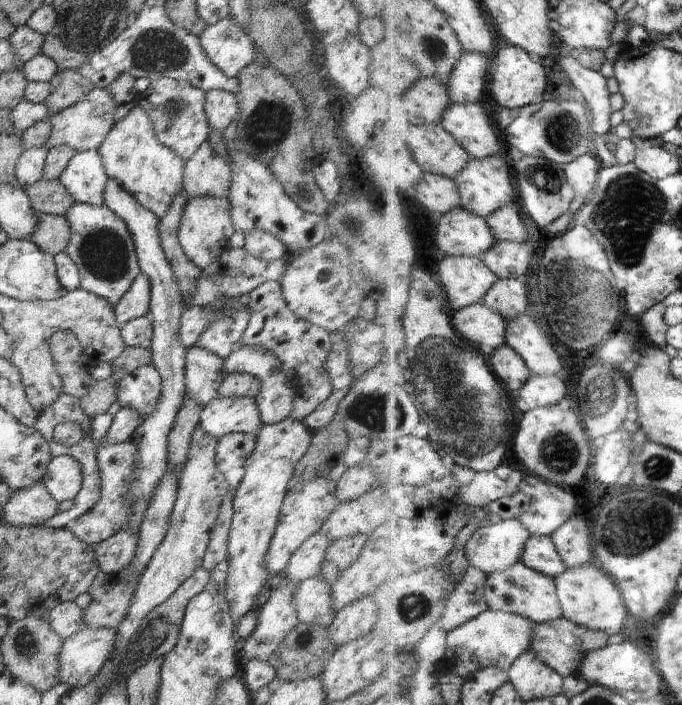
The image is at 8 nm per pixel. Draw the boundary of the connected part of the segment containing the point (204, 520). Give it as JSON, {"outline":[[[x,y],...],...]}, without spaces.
{"outline":[[[199,426],[192,434],[188,461],[181,473],[175,506],[171,513],[168,533],[144,573],[139,576],[126,617],[115,629],[114,654],[120,656],[133,640],[144,618],[157,605],[162,605],[198,569],[208,550],[212,530],[216,525],[222,502],[229,494],[230,484],[216,467],[217,439],[208,436]]]}

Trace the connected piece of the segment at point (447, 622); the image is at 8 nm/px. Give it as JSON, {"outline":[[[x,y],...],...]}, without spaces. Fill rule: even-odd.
{"outline":[[[473,565],[468,576],[456,588],[456,596],[452,596],[452,604],[448,604],[444,614],[444,628],[450,632],[471,622],[491,609],[487,600],[487,587],[490,576],[483,569]]]}

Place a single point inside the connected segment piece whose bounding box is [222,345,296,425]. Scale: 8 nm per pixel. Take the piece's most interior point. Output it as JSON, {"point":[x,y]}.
{"point":[276,396]}

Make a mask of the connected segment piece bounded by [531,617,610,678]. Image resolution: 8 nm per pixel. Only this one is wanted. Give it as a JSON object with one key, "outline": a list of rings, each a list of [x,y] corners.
{"outline":[[[562,618],[550,623],[541,623],[535,632],[535,640],[531,649],[545,663],[552,666],[562,676],[581,676],[584,660],[588,654],[600,648],[605,648],[610,636],[606,632],[594,631],[578,625],[575,621]]]}

